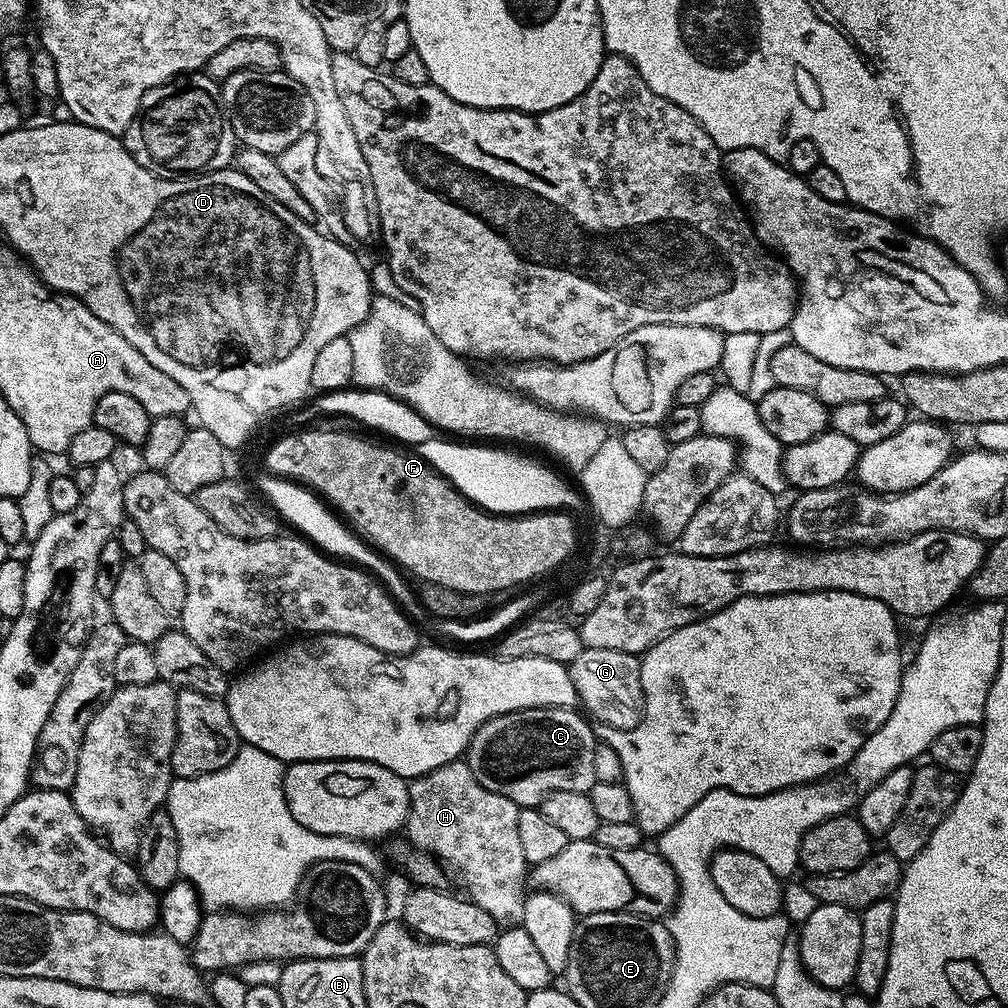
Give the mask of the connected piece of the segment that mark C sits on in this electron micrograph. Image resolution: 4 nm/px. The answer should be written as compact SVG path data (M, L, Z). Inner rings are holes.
M523 708L478 726L466 753L474 778L486 790L510 798L520 809L539 808L550 793L558 790L588 793L597 782L594 750L598 741L593 725L570 708Z

